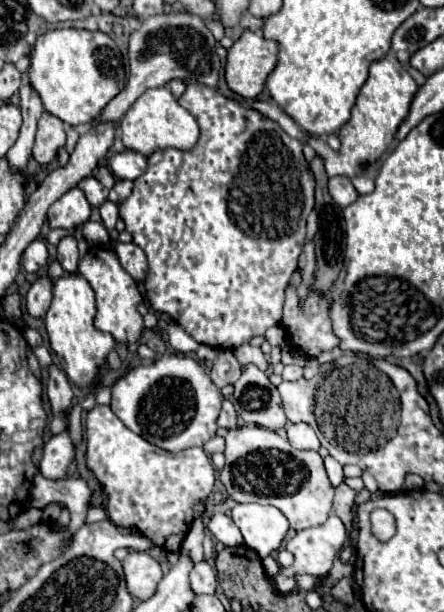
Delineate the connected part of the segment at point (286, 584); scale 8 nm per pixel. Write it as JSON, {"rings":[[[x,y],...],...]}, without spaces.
{"rings":[[[330,515],[326,519],[326,523],[322,523],[318,527],[310,527],[310,529],[298,531],[296,537],[294,539],[288,539],[288,543],[286,543],[286,549],[290,553],[294,553],[294,563],[288,569],[282,569],[282,573],[278,577],[274,577],[276,589],[280,593],[290,593],[292,589],[296,589],[298,585],[296,585],[296,581],[294,581],[292,575],[310,573],[310,575],[316,575],[316,577],[326,577],[330,573],[332,561],[340,553],[344,541],[346,541],[346,529],[344,529],[344,523],[336,515]]]}

